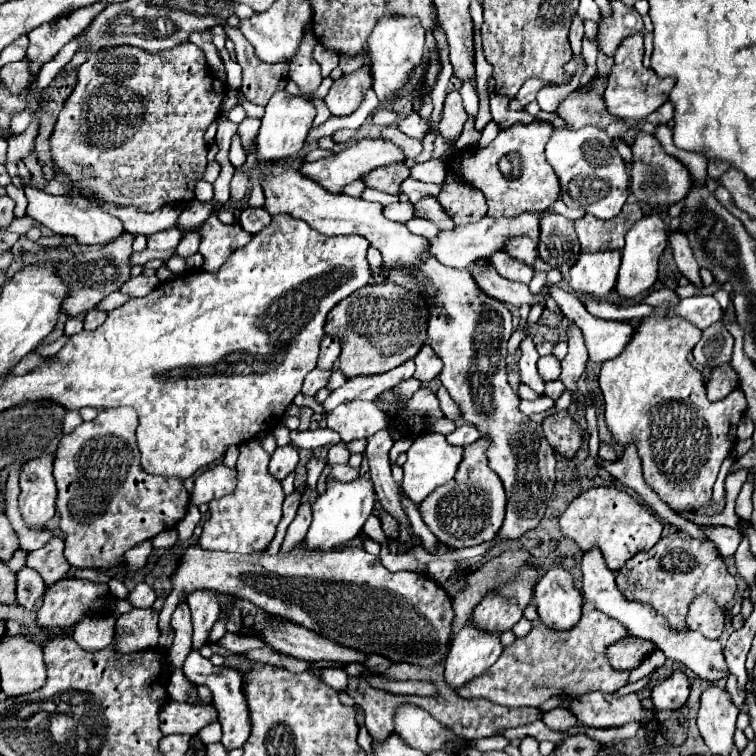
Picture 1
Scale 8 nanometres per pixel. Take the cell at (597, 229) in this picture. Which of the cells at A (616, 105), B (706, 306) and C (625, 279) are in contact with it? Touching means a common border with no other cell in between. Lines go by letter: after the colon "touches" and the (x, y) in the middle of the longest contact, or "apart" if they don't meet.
A: apart
B: apart
C: touches (629, 229)

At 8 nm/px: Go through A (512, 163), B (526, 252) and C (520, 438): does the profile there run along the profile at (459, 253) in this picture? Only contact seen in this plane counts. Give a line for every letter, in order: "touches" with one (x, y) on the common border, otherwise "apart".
A: touches (517, 214)
B: touches (519, 236)
C: touches (441, 262)

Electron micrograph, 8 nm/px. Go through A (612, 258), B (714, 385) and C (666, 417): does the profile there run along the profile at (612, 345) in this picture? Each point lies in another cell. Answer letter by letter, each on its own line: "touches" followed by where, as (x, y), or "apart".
A: touches (574, 292)
B: apart
C: touches (624, 349)

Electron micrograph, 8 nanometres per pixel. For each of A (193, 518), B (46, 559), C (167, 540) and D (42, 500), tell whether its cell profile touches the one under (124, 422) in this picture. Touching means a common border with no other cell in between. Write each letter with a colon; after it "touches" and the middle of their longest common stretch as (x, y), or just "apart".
A: touches (184, 515)
B: touches (64, 555)
C: touches (162, 531)
D: touches (55, 484)

